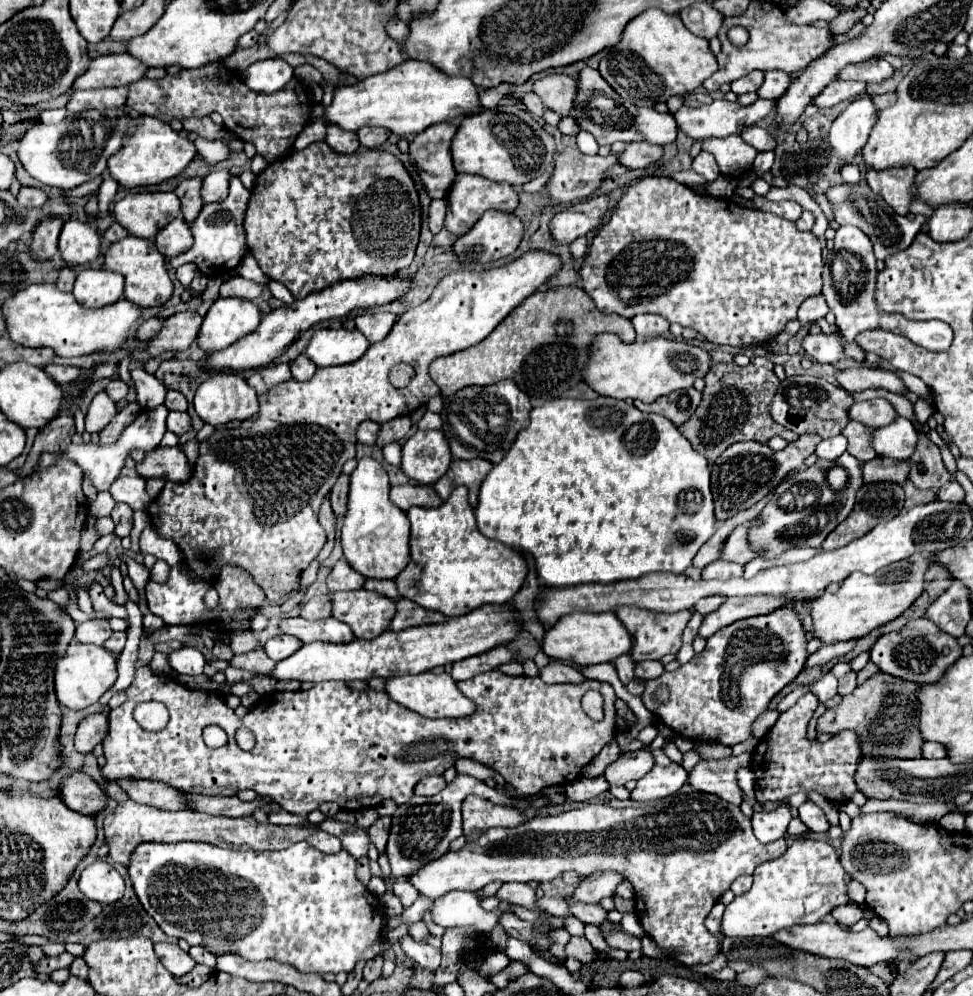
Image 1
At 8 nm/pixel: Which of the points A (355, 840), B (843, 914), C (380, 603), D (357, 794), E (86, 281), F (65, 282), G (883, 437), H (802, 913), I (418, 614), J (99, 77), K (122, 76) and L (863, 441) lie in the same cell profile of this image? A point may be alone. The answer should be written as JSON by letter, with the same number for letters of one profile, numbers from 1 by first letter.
{"A":1,"B":2,"C":3,"D":4,"E":5,"F":6,"G":7,"H":8,"I":9,"J":10,"K":10,"L":11}

